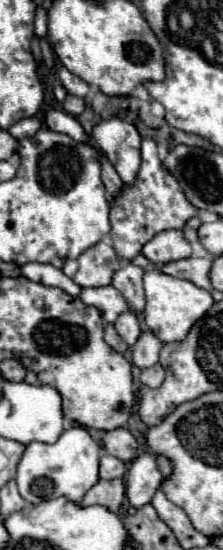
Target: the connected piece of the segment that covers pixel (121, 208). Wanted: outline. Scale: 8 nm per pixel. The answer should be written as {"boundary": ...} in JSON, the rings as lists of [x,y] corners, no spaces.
{"boundary":[[[146,138],[142,140],[142,166],[134,186],[124,186],[122,194],[112,200],[110,224],[112,224],[112,242],[120,258],[130,260],[140,254],[142,246],[162,230],[180,230],[188,218],[196,216],[196,208],[188,204],[186,196],[180,192],[180,184],[170,172],[164,172],[158,158],[156,142]]]}

